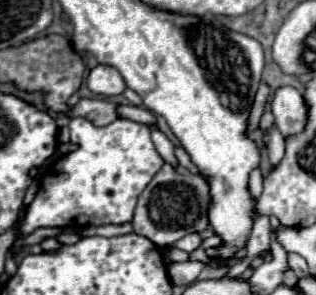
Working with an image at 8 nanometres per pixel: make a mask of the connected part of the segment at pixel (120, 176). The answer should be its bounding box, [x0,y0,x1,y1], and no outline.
[21,117,163,237]

